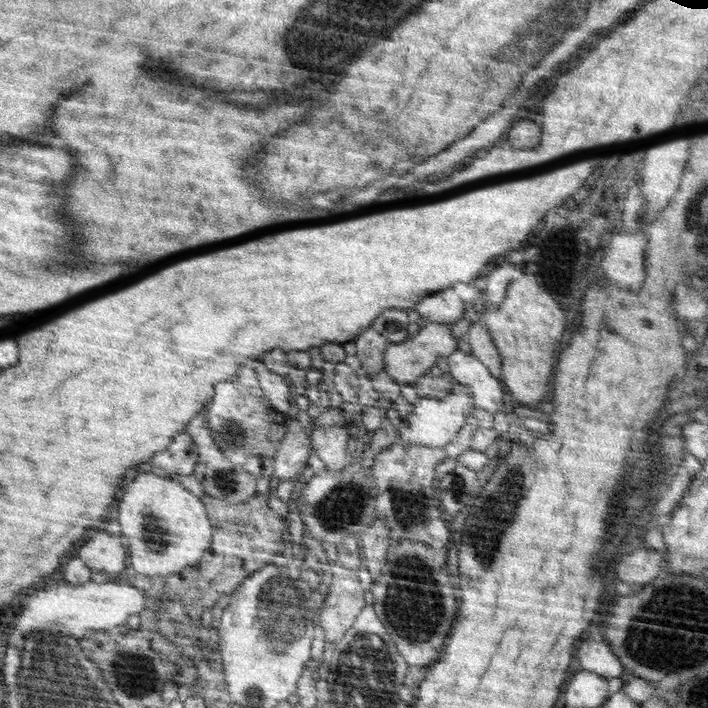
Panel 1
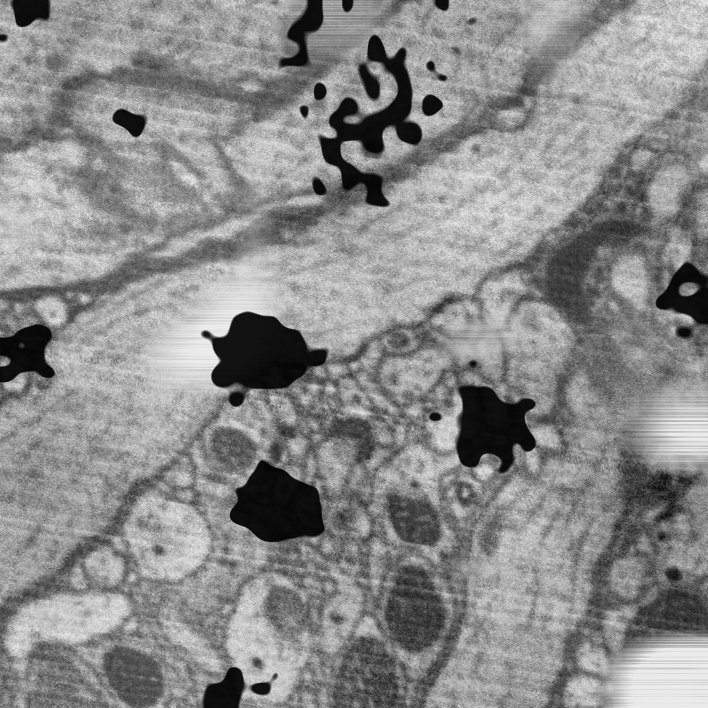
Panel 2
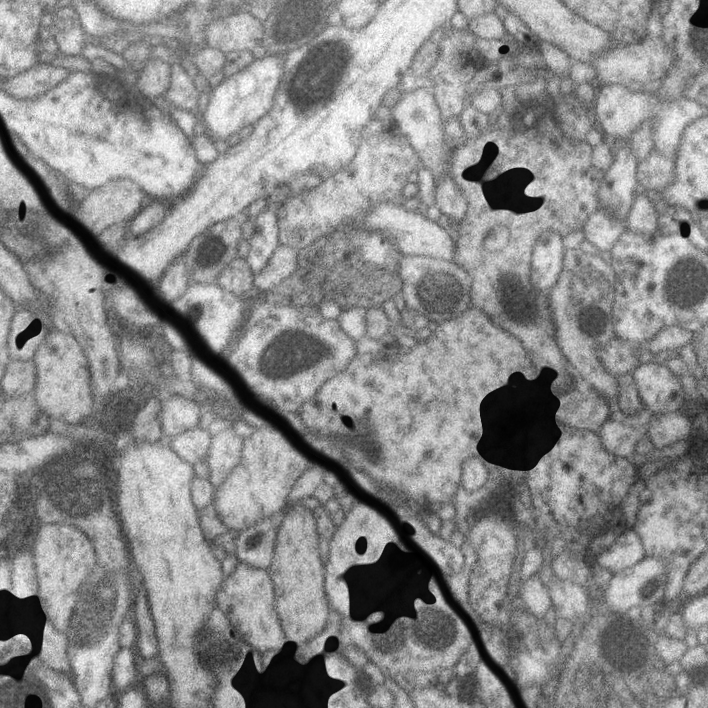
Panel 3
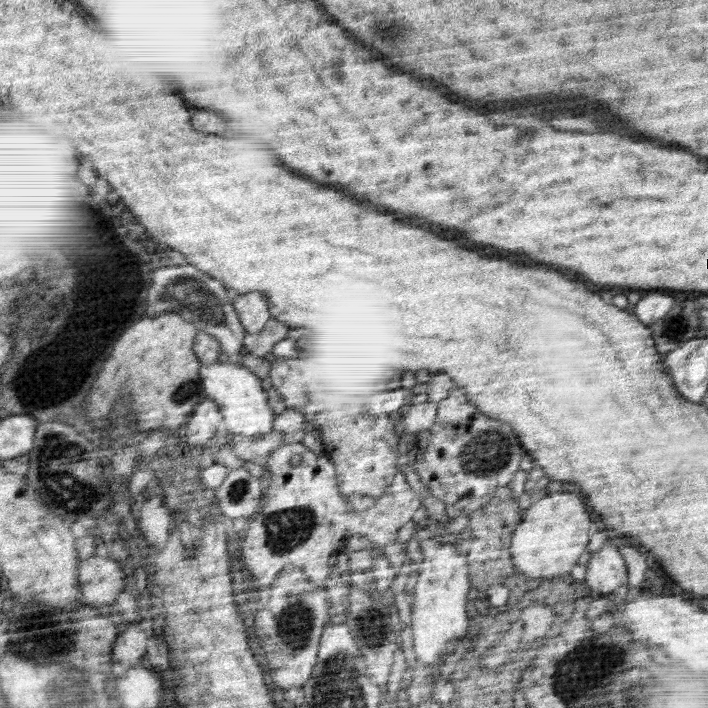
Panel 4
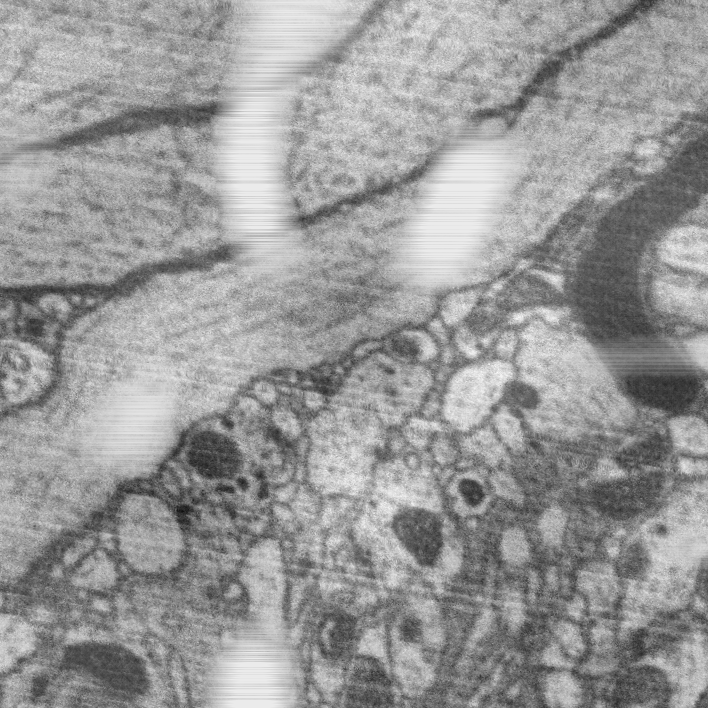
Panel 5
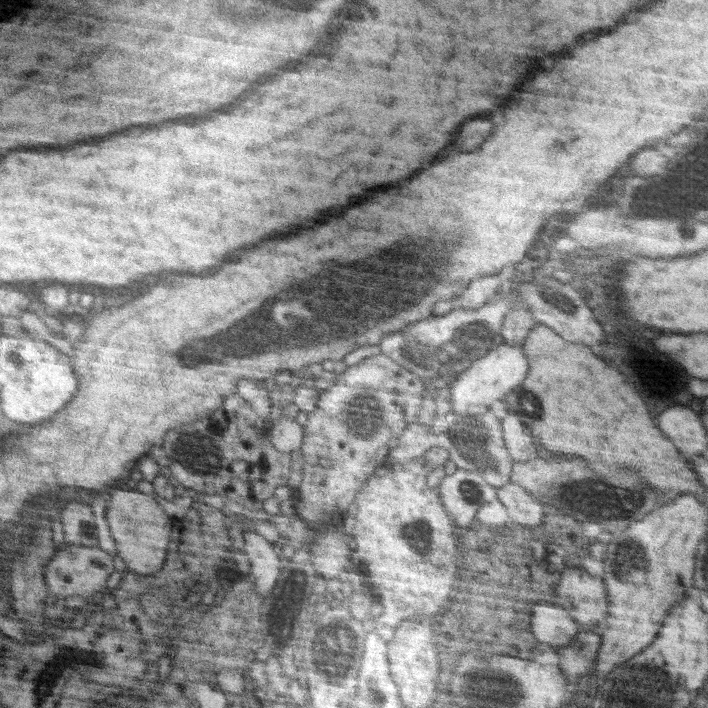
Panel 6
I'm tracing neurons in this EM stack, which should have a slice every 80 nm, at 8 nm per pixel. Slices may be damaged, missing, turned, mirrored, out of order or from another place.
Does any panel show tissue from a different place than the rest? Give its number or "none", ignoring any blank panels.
3

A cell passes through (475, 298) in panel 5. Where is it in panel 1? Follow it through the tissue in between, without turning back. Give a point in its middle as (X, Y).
(445, 306)

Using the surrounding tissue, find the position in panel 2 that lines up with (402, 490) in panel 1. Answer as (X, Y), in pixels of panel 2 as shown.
(405, 500)

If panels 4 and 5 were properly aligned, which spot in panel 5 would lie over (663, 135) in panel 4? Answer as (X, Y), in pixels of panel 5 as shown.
(44, 135)

